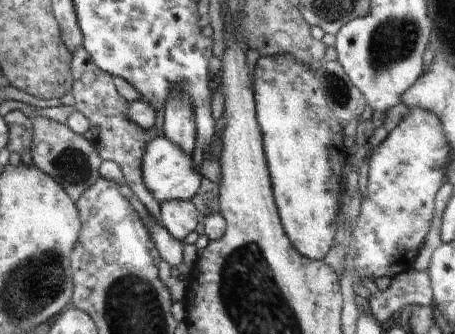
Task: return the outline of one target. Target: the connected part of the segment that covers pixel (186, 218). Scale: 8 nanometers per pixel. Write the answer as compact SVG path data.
M170 200L161 203L164 225L178 238L184 240L204 221L204 216L193 201Z

